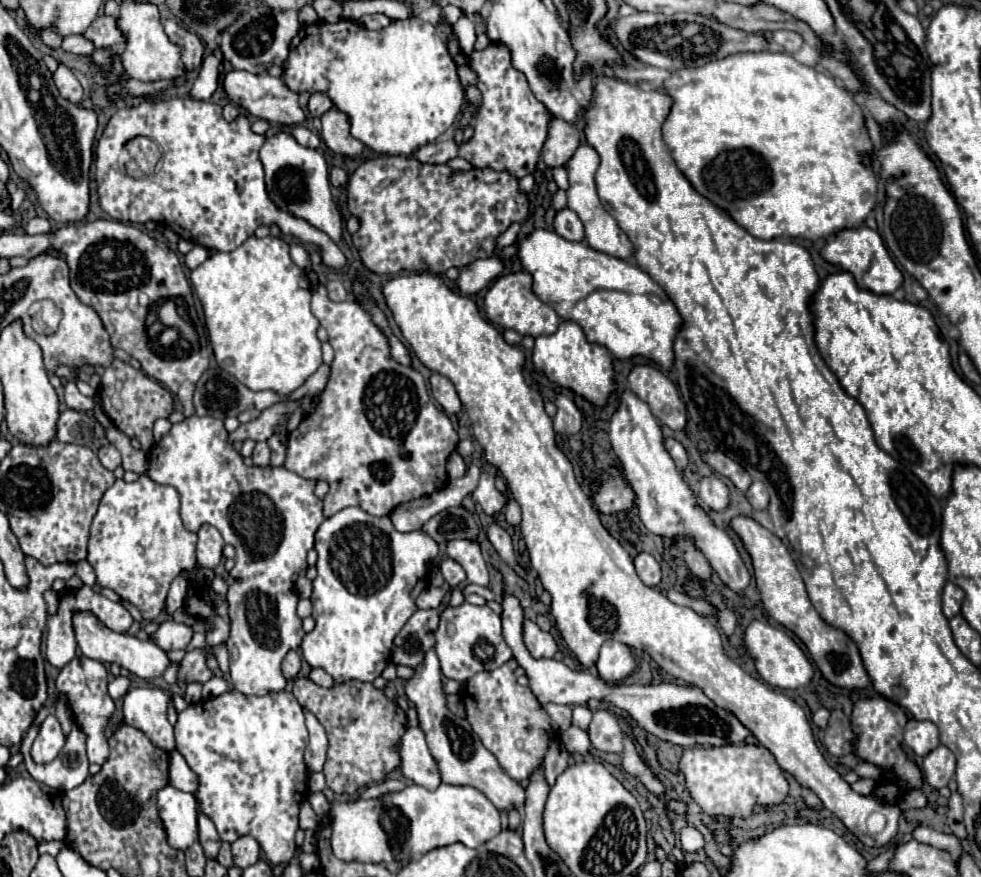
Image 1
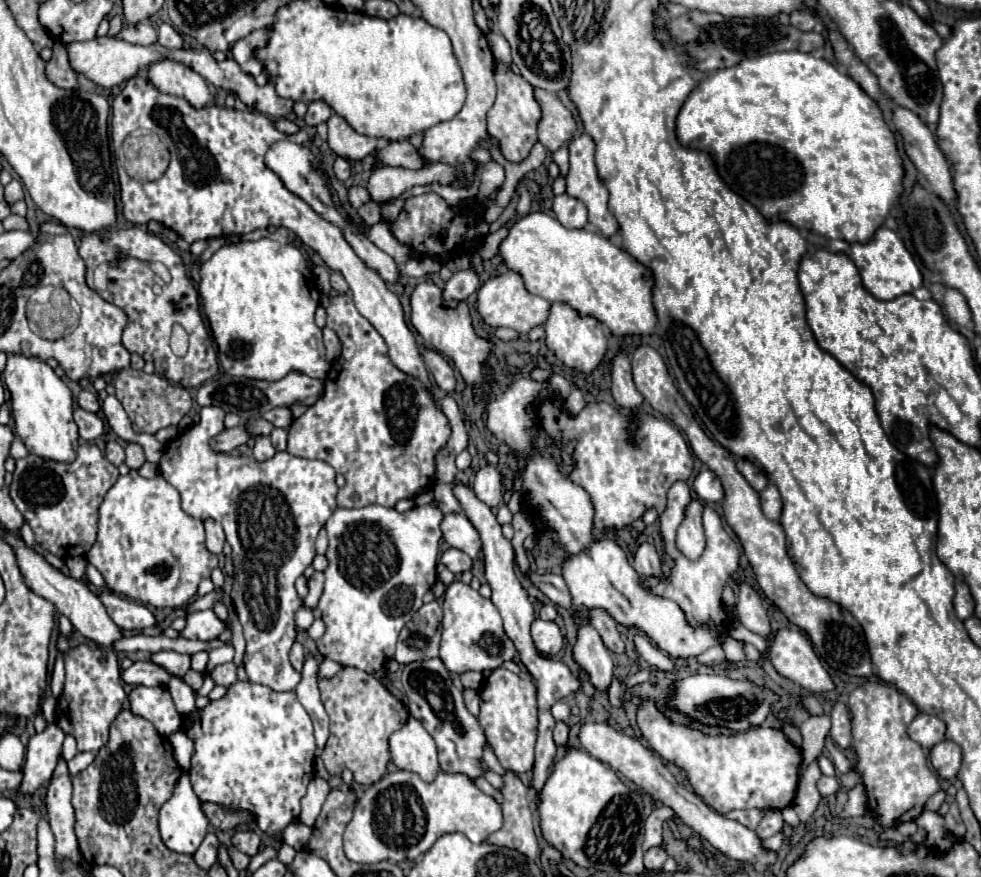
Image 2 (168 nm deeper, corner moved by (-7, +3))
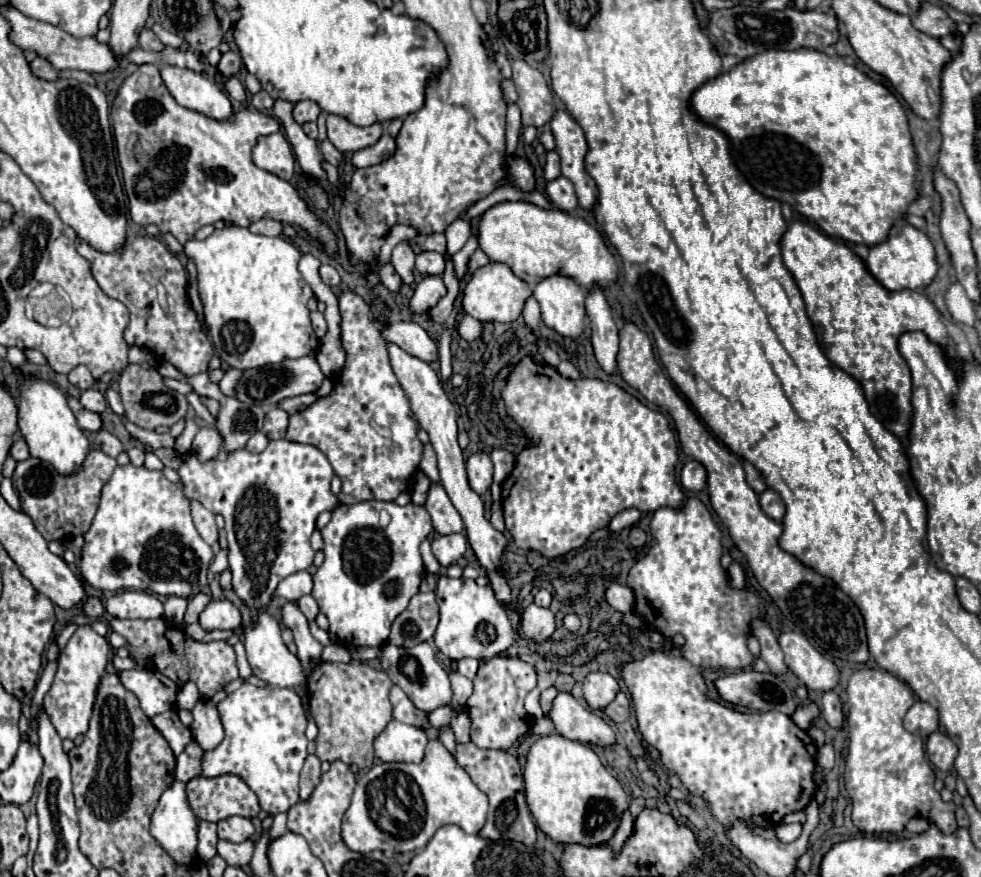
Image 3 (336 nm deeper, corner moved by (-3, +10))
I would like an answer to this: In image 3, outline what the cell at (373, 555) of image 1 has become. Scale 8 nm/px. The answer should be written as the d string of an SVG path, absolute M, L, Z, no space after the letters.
M358 502L358 504L340 504L332 510L328 526L322 530L324 538L324 564L314 574L314 590L320 612L328 616L330 634L338 638L340 644L348 648L362 646L384 646L390 636L390 626L398 614L402 614L412 596L420 592L420 582L424 576L424 562L420 556L420 544L432 532L432 520L424 506L406 504L398 506L396 502Z

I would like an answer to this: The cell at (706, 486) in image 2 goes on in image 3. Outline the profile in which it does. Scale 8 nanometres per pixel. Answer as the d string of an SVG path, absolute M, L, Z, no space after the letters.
M690 460L690 462L684 464L680 478L682 478L682 484L684 484L684 488L688 492L704 490L706 488L706 480L708 480L706 468L700 462L696 462L696 460Z

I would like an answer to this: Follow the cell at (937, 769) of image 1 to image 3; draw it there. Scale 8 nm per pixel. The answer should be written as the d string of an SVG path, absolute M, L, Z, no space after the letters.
M934 732L932 736L928 736L926 740L926 754L930 758L930 762L942 770L942 772L950 772L954 766L954 758L958 754L958 746L942 732Z

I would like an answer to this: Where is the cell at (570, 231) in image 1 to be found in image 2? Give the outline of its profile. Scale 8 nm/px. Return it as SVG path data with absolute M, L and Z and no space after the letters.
M568 193L554 197L552 211L554 211L556 219L568 229L580 229L588 221L586 219L588 211L586 211L584 203L580 203L580 199L576 199L576 197L570 197Z

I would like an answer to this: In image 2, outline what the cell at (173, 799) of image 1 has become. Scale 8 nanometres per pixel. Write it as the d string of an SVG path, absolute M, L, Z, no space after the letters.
M186 771L178 779L172 797L162 805L158 825L160 825L160 837L162 837L164 845L168 849L172 849L176 853L184 853L184 855L194 855L196 849L200 847L204 835L208 833L208 825L210 823L208 823L206 815L202 813L200 799L196 799L196 793L192 791L192 785L190 785L190 779L188 779L188 773Z

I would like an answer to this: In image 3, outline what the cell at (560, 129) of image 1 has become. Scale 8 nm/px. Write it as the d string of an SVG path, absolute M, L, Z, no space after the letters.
M514 60L512 80L518 92L518 106L522 110L522 126L544 128L556 114L554 96L544 76L524 60Z

